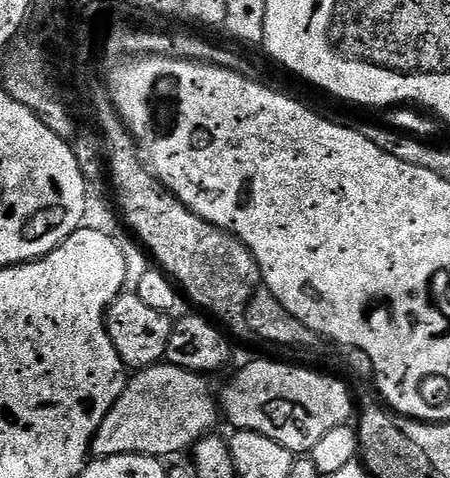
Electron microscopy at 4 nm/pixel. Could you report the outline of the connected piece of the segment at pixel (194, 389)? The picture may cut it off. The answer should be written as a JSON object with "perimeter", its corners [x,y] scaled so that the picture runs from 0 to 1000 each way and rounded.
{"perimeter":[[[367,755],[304,774],[209,908],[202,950],[211,958],[329,950],[369,960],[373,952],[416,946],[451,912],[469,908],[489,881],[489,847],[460,793],[442,778],[400,772]]]}

